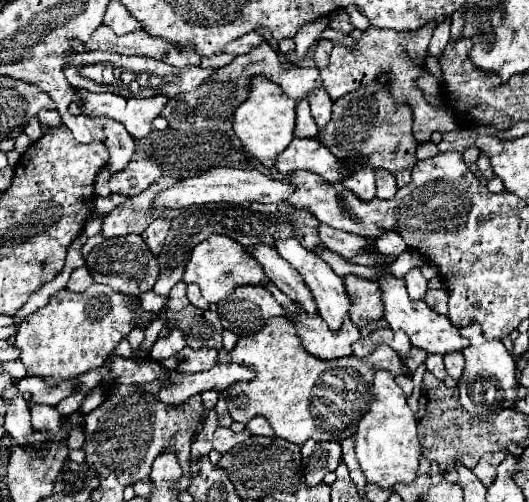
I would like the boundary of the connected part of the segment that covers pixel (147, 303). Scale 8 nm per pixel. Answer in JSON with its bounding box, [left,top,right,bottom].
[138,290,166,312]

